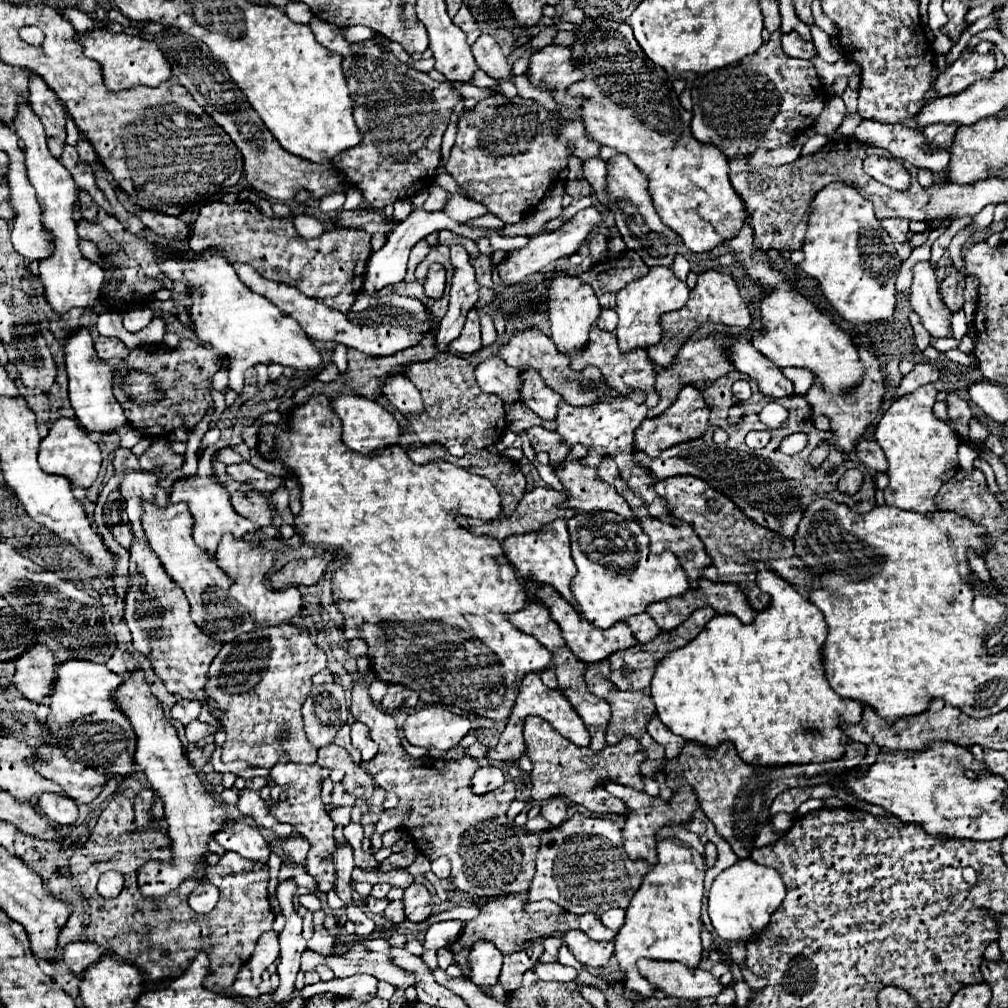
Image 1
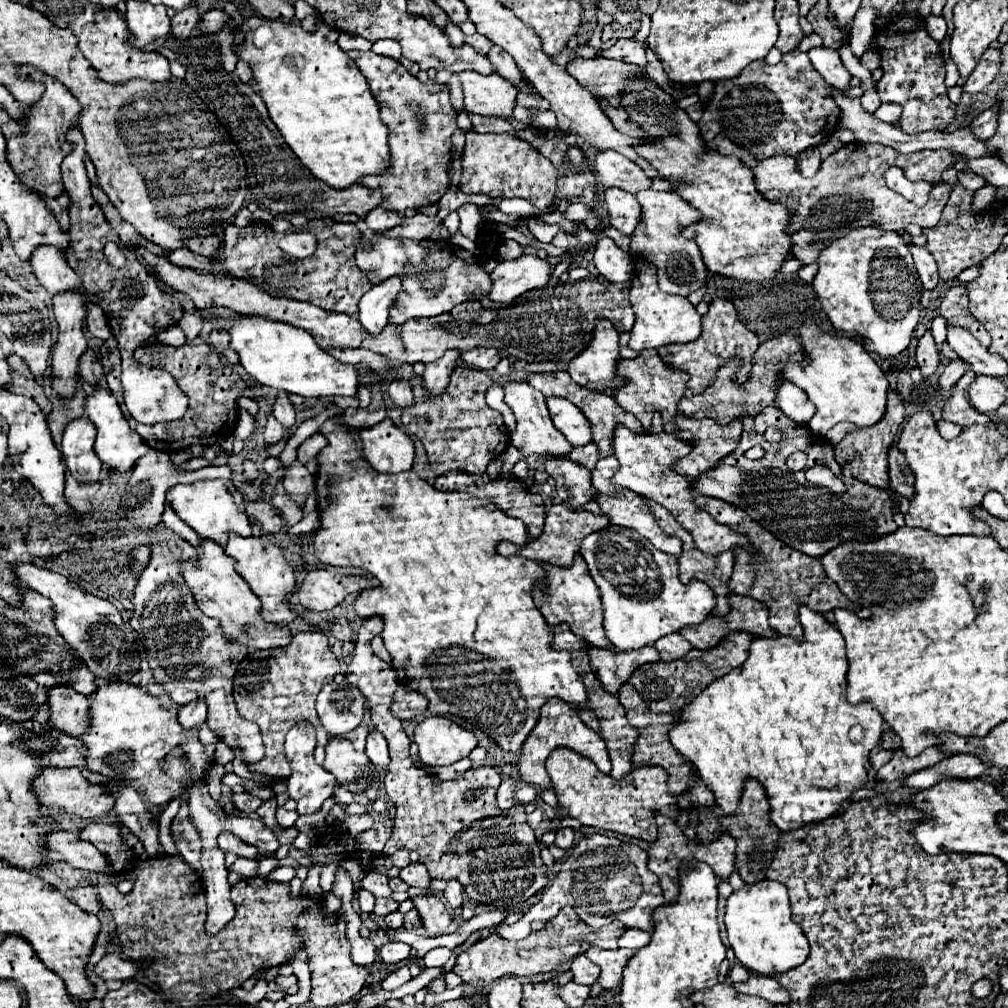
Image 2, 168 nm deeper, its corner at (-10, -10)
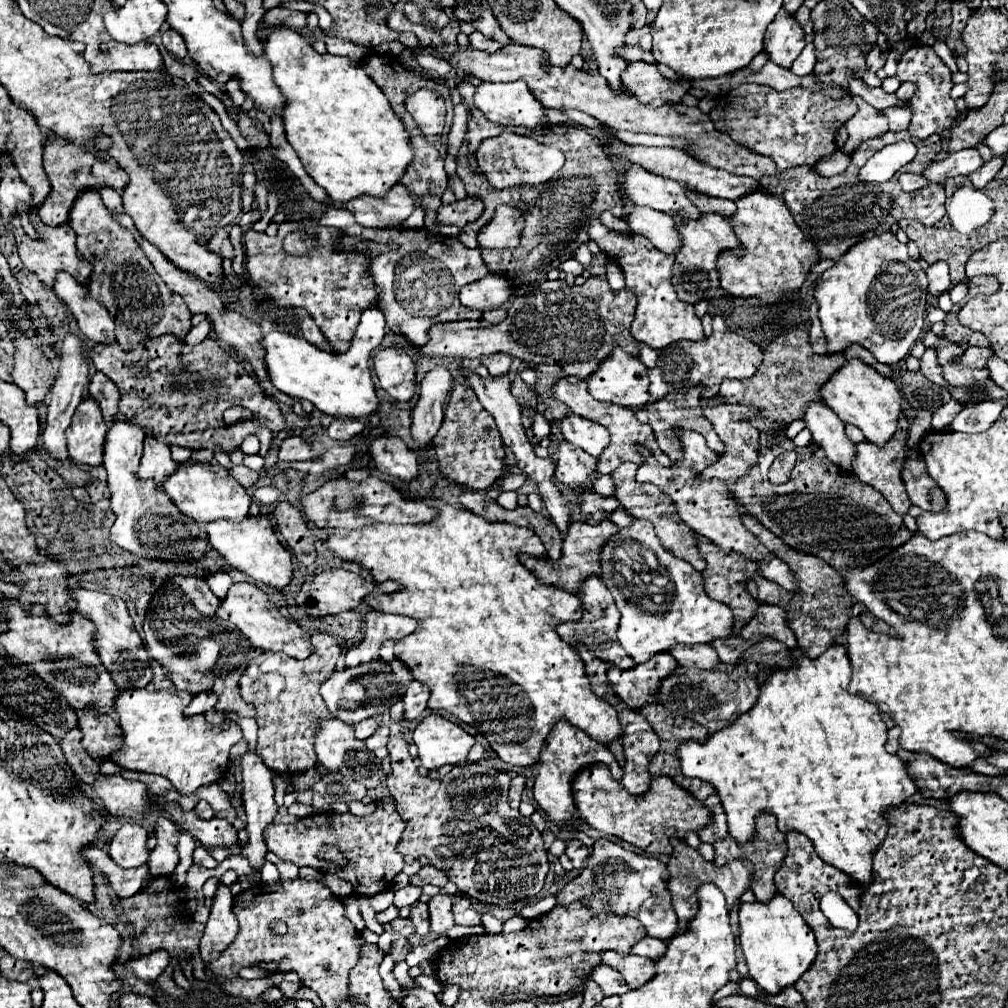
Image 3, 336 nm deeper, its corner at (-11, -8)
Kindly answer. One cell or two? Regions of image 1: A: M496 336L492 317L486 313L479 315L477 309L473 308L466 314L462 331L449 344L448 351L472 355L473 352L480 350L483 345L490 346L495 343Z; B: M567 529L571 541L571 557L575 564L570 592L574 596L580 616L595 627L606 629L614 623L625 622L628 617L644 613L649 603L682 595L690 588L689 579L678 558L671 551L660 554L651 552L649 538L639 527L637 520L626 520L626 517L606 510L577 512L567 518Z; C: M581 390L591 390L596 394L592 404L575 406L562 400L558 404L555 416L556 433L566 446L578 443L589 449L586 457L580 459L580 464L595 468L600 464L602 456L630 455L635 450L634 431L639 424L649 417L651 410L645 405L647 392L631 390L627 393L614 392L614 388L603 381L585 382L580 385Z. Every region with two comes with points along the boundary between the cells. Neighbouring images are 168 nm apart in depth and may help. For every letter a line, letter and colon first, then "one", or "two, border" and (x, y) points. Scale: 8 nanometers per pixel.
A: two, border (479, 315), (480, 339), (483, 344)
B: one
C: one

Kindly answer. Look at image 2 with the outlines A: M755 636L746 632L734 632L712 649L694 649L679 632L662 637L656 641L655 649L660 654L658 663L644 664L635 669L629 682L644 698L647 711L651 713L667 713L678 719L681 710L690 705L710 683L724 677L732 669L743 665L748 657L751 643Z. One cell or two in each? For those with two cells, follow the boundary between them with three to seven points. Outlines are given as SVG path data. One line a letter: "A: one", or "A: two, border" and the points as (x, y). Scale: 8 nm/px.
A: two, border (693, 648), (679, 659), (661, 660)

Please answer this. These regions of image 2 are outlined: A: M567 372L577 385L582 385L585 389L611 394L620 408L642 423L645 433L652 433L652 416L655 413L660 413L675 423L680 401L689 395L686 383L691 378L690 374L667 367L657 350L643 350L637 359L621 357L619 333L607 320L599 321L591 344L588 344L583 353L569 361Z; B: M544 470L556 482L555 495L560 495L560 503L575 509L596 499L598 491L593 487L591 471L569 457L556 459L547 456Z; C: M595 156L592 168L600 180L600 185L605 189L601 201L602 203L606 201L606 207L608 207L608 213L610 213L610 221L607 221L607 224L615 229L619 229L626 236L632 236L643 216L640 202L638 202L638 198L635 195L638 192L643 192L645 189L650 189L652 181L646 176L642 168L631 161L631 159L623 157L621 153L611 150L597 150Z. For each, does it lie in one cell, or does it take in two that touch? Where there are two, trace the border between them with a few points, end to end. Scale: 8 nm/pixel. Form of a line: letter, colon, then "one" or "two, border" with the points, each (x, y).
A: two, border (622, 357), (616, 367), (626, 381), (611, 393)
B: one
C: two, border (604, 188), (617, 187), (634, 195)

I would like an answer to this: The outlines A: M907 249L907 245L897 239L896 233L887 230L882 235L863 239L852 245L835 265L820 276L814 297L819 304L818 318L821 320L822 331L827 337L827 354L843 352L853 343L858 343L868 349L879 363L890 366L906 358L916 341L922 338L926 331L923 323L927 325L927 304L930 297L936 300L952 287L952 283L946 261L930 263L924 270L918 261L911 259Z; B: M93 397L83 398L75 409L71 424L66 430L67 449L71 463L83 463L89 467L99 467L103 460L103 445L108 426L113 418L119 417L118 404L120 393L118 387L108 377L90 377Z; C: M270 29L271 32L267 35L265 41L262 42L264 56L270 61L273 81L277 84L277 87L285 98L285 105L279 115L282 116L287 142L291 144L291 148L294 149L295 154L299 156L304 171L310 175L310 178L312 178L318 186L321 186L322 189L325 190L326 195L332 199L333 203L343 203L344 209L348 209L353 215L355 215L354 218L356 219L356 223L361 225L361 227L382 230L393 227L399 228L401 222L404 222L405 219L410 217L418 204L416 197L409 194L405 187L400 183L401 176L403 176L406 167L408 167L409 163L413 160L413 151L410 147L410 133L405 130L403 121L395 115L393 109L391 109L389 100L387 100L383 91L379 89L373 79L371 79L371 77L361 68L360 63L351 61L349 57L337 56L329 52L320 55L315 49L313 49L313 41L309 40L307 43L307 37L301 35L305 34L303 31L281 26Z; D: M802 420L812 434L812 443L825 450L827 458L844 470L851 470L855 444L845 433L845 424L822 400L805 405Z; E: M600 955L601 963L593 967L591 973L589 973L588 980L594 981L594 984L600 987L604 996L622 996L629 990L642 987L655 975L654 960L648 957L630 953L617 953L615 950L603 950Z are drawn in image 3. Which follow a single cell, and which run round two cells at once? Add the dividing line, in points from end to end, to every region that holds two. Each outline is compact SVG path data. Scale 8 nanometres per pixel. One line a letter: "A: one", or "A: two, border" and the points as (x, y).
A: two, border (925, 270), (927, 284), (929, 297)
B: two, border (90, 397), (101, 409), (102, 418), (107, 426)
C: two, border (399, 182), (395, 183), (382, 197), (361, 193), (344, 204)
D: one
E: two, border (601, 962), (615, 968), (630, 989)

